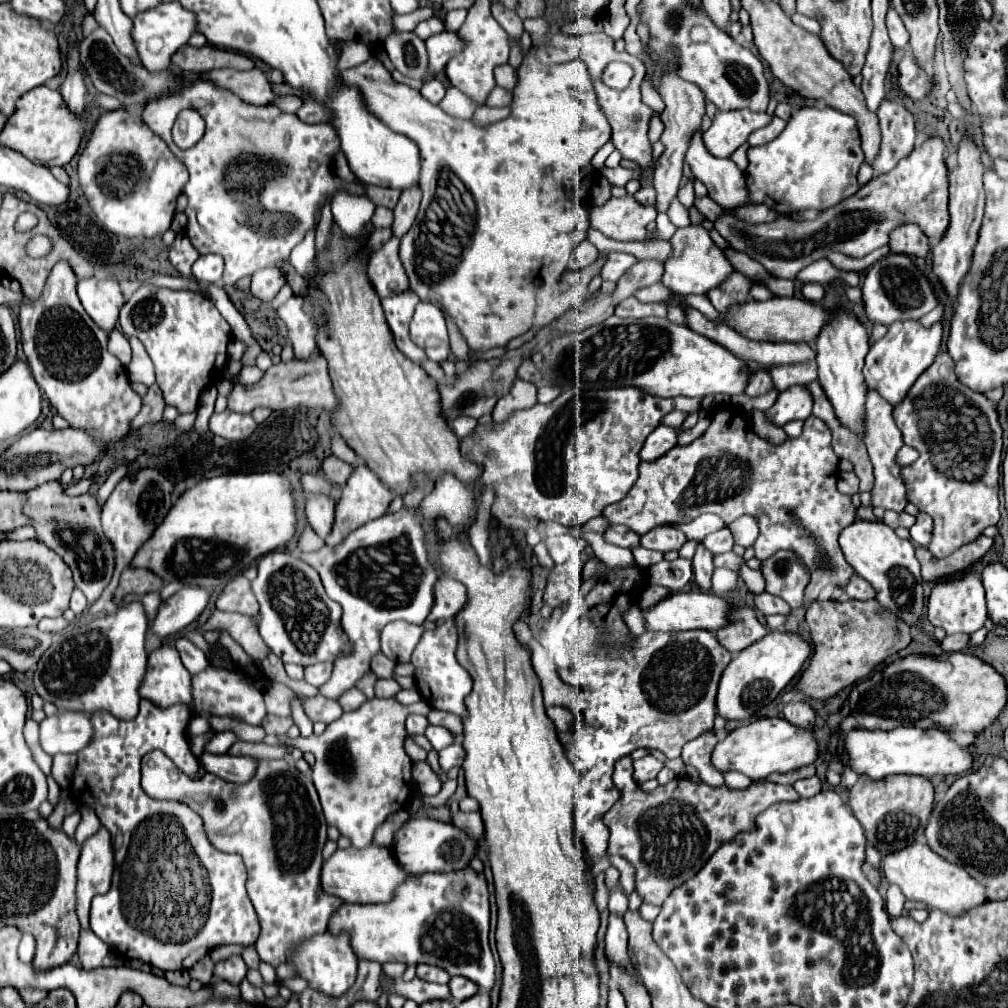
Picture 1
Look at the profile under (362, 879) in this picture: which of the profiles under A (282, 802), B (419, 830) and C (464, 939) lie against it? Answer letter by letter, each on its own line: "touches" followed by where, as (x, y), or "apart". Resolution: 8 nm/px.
A: touches (324, 888)
B: touches (399, 863)
C: touches (382, 903)

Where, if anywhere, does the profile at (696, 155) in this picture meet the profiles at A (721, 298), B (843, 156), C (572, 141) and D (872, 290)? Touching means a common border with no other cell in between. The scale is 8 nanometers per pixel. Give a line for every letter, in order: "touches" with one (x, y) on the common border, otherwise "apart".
A: apart
B: touches (747, 188)
C: apart
D: apart

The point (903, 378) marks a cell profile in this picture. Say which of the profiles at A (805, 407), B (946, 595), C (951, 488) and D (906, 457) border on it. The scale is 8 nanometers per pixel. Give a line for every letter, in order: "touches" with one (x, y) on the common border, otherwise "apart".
A: apart
B: apart
C: touches (915, 381)
D: apart

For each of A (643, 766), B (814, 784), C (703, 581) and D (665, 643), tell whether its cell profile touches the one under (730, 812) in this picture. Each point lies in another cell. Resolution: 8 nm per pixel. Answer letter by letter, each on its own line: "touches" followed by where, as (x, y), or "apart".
A: touches (633, 774)
B: touches (796, 791)
C: apart
D: touches (614, 803)

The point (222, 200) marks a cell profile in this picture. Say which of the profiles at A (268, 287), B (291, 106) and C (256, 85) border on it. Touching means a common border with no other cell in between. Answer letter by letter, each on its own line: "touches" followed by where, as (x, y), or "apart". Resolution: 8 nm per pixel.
A: touches (265, 267)
B: touches (283, 110)
C: touches (234, 93)

